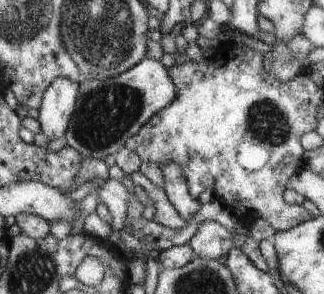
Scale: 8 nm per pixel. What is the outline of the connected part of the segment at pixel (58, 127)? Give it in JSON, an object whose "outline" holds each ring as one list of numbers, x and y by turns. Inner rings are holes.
{"outline":[[56,78,43,93,38,118,41,133,50,141,60,139,68,129,79,94,80,82]]}

